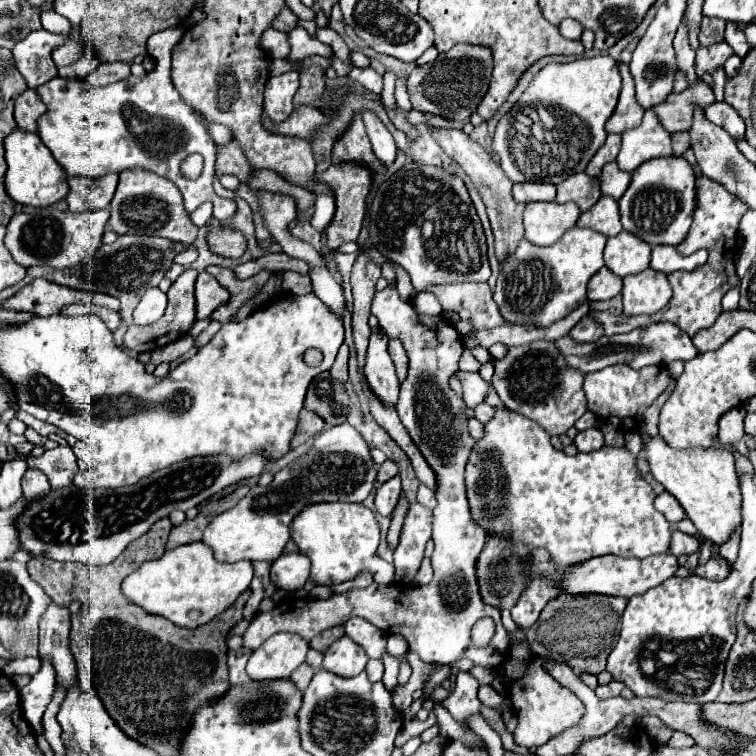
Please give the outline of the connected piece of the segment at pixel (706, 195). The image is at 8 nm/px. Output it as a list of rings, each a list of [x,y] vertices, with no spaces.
[[[700,176],[696,180],[696,210],[694,210],[694,222],[692,228],[686,236],[686,240],[676,246],[676,250],[684,256],[706,248],[708,250],[708,262],[702,268],[696,268],[692,272],[672,272],[668,274],[668,280],[672,284],[674,296],[668,302],[668,306],[664,306],[664,310],[656,312],[654,316],[614,316],[608,312],[590,312],[594,318],[600,320],[600,324],[604,324],[604,330],[608,336],[614,334],[624,334],[630,332],[634,328],[646,328],[650,324],[656,322],[672,322],[676,324],[682,332],[686,332],[688,336],[694,336],[698,330],[702,328],[710,328],[716,318],[722,314],[722,306],[720,300],[722,296],[738,284],[738,276],[736,276],[736,266],[734,266],[734,256],[736,256],[736,232],[738,232],[738,224],[740,218],[744,216],[744,212],[748,210],[748,206],[734,196],[732,192],[728,192],[722,184],[716,184],[714,180],[708,180],[706,176]]]

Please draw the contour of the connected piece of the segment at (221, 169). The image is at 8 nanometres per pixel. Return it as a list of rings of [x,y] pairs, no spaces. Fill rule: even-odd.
[[[230,142],[226,146],[218,146],[218,160],[216,160],[216,176],[220,178],[222,174],[234,174],[242,184],[248,184],[250,174],[254,168],[248,164],[244,150],[240,148],[238,142]]]

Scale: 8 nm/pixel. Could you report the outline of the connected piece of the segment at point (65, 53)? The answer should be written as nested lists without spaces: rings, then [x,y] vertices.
[[[66,40],[62,46],[58,46],[54,52],[52,52],[52,60],[58,68],[62,66],[70,66],[72,62],[76,62],[78,58],[82,58],[82,48],[72,42],[72,40]]]

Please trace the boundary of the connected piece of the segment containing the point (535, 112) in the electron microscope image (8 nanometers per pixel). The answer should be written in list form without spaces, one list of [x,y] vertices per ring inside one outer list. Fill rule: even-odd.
[[[610,56],[580,58],[566,64],[548,64],[544,66],[528,90],[522,94],[520,102],[506,114],[494,134],[492,150],[500,158],[500,164],[506,176],[512,182],[548,182],[560,184],[574,172],[584,172],[592,156],[600,150],[606,140],[604,124],[612,116],[618,94],[620,94],[620,70],[618,62]]]

